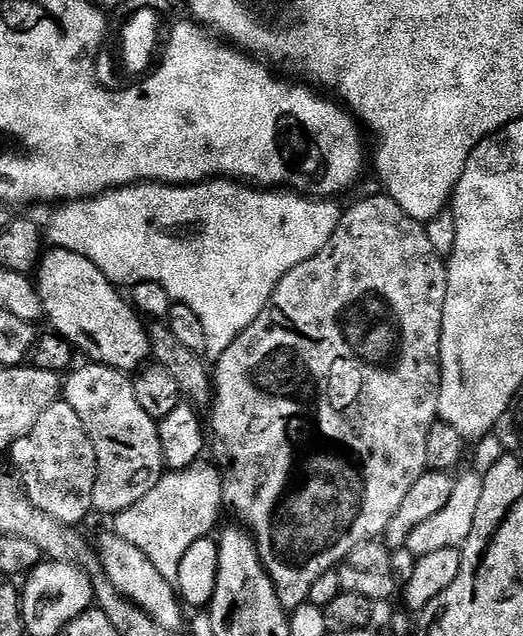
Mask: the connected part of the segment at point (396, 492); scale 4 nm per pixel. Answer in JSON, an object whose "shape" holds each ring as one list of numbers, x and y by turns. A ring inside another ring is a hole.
{"shape":[[379,194,379,196,370,196,367,200,358,200,347,210,347,212,345,209,345,211,341,213,338,229,334,231,332,238,328,238,326,245,322,247,315,256,308,258,308,262,300,262,300,266,288,270,288,274,284,274,284,278,280,278,276,290,270,295,270,300,266,304,266,309,263,310,237,338,235,338,232,342,232,346,228,346,228,350,224,350,222,356,217,357,216,363,218,363,218,365,213,365,212,383,214,386,214,398,212,401,212,409,214,408,214,413,211,414,210,420,208,416,208,428,212,433,212,452,214,448,214,456,218,459,214,459,216,461,216,467,221,472,222,498,229,507,230,504,234,508,242,507,242,516,247,520,245,523,247,525,254,524,254,528,252,527,252,535,262,557,262,564,266,567,266,573,272,578,274,587,278,589,278,597,280,598,282,607,287,610,296,609,300,605,307,603,308,590,312,586,312,582,316,582,316,578,320,578,320,574,337,569,339,565,347,559,349,553,355,550,356,546,359,546,360,543,377,541,379,537,385,533,388,522,392,522,396,510,400,510,400,502,404,502,408,490,412,490,412,486,416,486,416,482,426,471,428,471,426,467,428,430,432,430,432,426,438,420,438,387,442,384,442,355,440,354,440,342,442,341,444,298,448,290,446,265,447,261,443,259,443,257,438,256,436,250,432,250,432,242,428,242,425,223,421,220,413,220,408,214,404,214,404,210,400,210,400,206,391,196]]}

